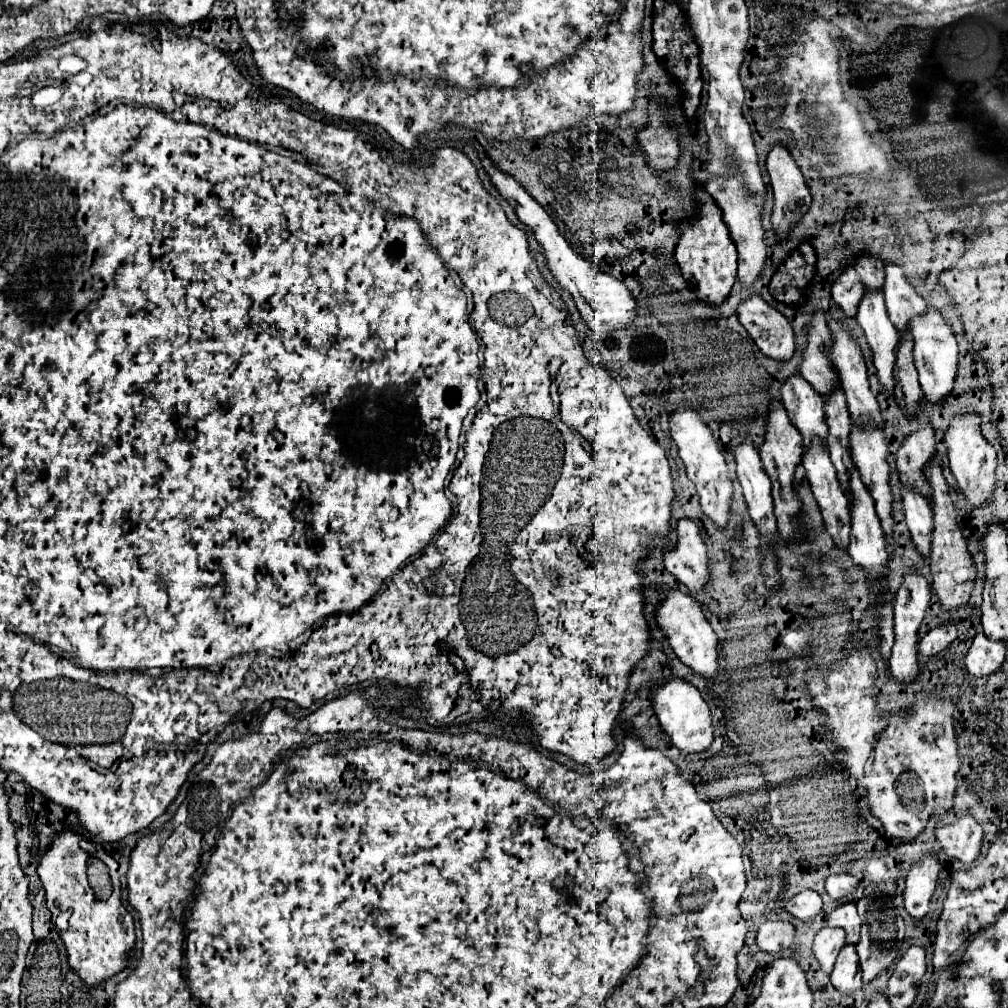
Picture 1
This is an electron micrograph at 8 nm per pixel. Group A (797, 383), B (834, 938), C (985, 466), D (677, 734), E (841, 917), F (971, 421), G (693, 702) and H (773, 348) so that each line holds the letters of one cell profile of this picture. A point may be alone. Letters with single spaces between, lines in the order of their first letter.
A
B
C F
D G
E
H

